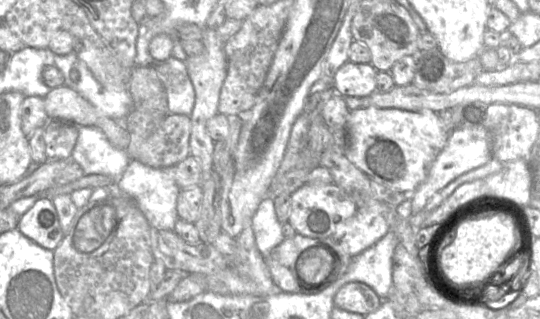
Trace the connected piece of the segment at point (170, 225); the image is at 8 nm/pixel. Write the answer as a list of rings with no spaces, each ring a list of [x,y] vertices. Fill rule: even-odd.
[[[131,160],[116,183],[119,191],[131,198],[145,215],[150,227],[173,231],[177,214],[177,198],[180,188],[175,182],[174,166],[153,168],[137,160]]]

